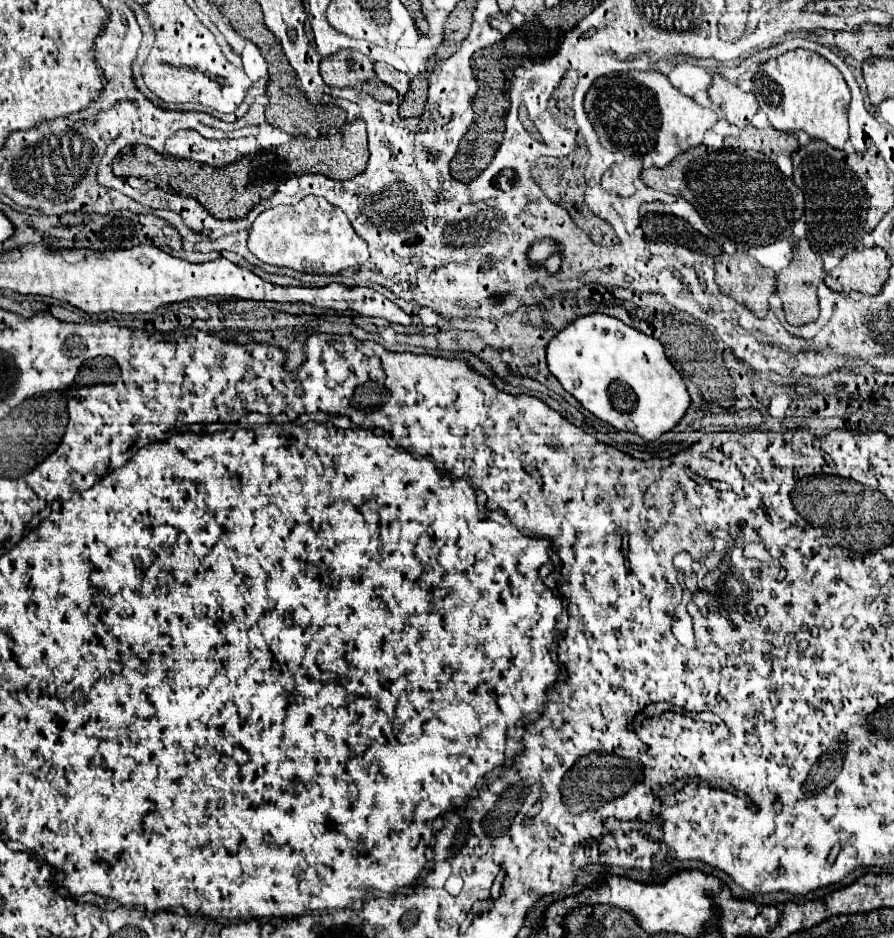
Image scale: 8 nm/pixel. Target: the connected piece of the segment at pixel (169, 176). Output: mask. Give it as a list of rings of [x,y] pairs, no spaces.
[[[135,145],[123,149],[113,161],[113,175],[119,177],[139,177],[153,181],[159,189],[167,193],[177,193],[183,197],[197,199],[215,219],[241,219],[245,217],[261,199],[267,199],[277,187],[289,179],[287,163],[271,153],[263,151],[257,157],[243,157],[227,167],[211,167],[205,163],[189,161],[189,159],[173,159],[155,153],[145,145]]]

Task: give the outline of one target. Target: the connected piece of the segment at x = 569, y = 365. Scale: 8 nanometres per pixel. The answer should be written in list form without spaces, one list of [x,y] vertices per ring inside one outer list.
[[[603,313],[579,317],[559,335],[555,335],[547,347],[547,363],[549,371],[559,379],[563,389],[571,393],[589,413],[619,431],[637,433],[645,441],[655,441],[663,433],[671,431],[685,417],[691,405],[687,387],[677,369],[665,357],[663,345],[657,339],[647,337],[623,321]]]

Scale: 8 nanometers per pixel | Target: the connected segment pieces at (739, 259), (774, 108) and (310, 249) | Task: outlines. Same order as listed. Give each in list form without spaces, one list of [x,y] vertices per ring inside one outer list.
[[[721,253],[719,257],[715,257],[715,271],[717,271],[715,281],[725,295],[729,293],[731,299],[735,299],[741,305],[747,305],[747,309],[753,311],[757,317],[767,315],[767,311],[769,311],[769,301],[767,299],[777,291],[777,279],[775,279],[775,273],[771,269],[761,267],[747,253],[733,253],[733,255]]]
[[[795,49],[781,55],[779,59],[763,63],[753,77],[753,83],[757,103],[767,113],[769,123],[775,129],[783,133],[805,131],[811,139],[821,139],[835,149],[843,149],[845,141],[849,139],[847,109],[851,93],[839,69],[827,59],[813,51]]]
[[[311,195],[297,205],[279,205],[263,211],[249,229],[247,247],[263,263],[309,275],[335,275],[369,259],[367,243],[353,231],[347,215],[327,199]]]

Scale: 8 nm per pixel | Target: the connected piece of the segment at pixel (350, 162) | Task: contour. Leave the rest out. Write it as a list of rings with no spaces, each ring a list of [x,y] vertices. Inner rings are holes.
[[[363,121],[345,125],[345,135],[329,135],[329,179],[353,179],[365,171],[367,159],[369,151]]]

